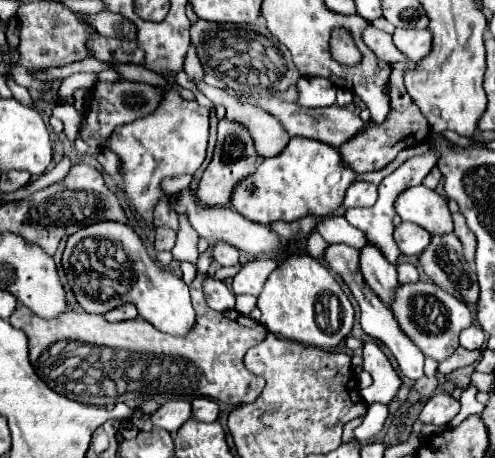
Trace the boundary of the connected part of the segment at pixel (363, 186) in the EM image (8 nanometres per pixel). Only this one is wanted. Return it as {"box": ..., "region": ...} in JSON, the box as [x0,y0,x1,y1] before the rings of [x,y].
{"box":[342,182,378,208],"region":[[[356,182],[346,190],[342,206],[348,208],[372,208],[378,200],[378,188],[370,182]]]}

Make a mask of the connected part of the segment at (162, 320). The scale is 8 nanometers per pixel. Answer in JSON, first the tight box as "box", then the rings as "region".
{"box":[64,222,194,334],"region":[[[102,222],[92,224],[76,234],[72,234],[64,248],[64,272],[70,284],[70,290],[76,296],[80,308],[88,314],[106,314],[120,304],[134,304],[138,308],[138,316],[148,320],[154,328],[168,332],[168,334],[186,334],[194,326],[194,310],[190,304],[188,284],[178,278],[172,270],[162,268],[156,260],[152,260],[142,244],[140,236],[126,224],[118,222]]]}

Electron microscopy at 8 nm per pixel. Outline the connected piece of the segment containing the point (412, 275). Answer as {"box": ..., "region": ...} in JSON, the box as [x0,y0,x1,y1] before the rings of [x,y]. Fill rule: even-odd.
{"box":[396,262,420,284],"region":[[[400,262],[396,268],[398,268],[398,282],[400,282],[400,284],[414,284],[414,282],[420,280],[418,268],[416,268],[414,264],[410,264],[410,262]]]}

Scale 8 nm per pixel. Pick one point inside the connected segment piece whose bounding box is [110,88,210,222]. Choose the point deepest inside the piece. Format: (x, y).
(172, 140)

